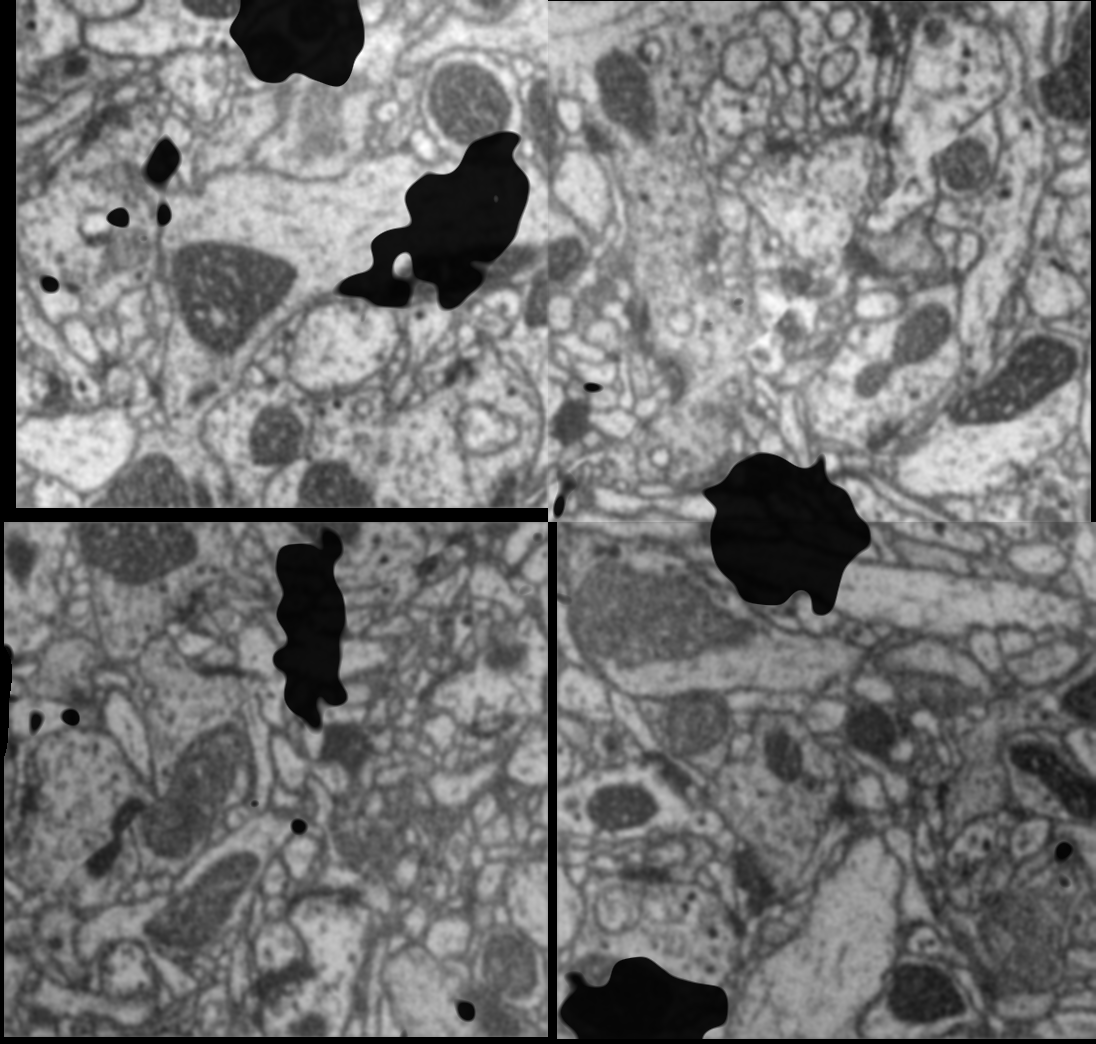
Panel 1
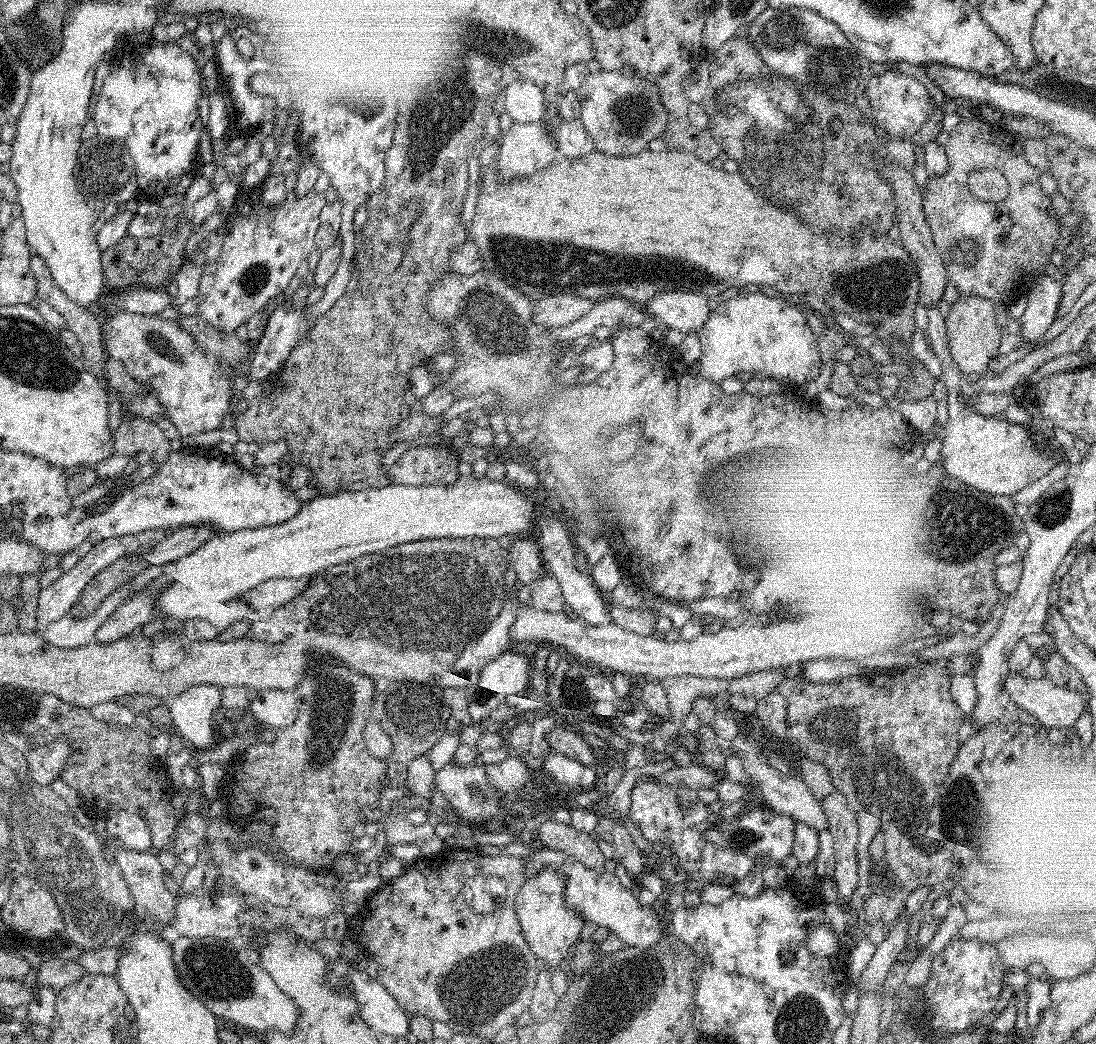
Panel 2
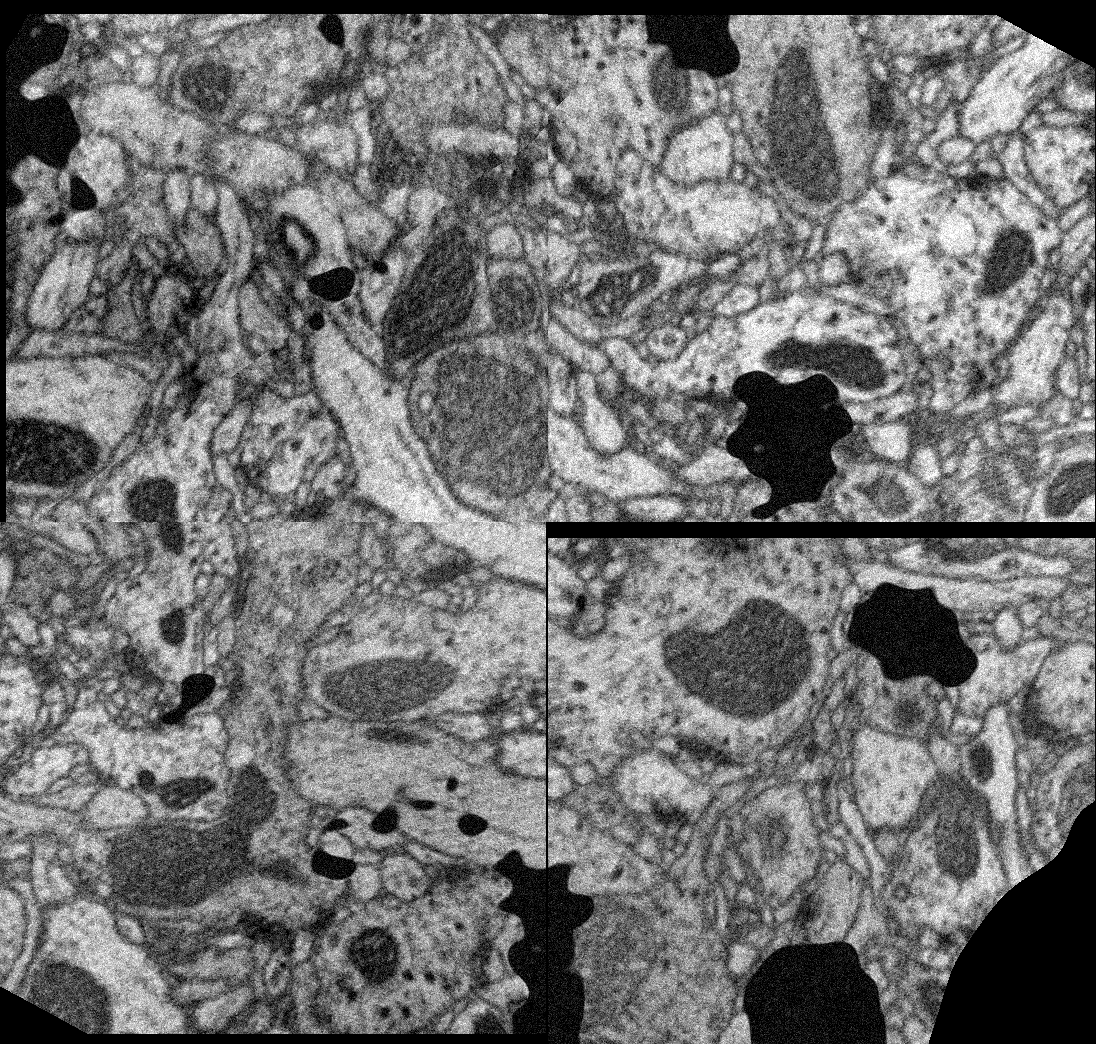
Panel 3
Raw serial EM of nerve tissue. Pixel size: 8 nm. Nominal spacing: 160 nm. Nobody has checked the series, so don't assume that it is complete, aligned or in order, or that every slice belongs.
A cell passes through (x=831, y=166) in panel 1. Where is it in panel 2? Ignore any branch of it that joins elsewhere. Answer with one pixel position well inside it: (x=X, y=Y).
(x=260, y=254)

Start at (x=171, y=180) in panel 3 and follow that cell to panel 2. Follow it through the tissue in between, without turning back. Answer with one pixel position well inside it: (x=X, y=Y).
(x=204, y=487)

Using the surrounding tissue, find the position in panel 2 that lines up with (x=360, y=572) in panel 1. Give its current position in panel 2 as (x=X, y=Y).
(x=733, y=586)

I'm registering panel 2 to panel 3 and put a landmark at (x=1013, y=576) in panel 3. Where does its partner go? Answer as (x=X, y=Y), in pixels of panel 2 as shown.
(x=981, y=690)

